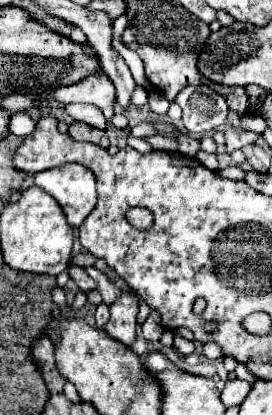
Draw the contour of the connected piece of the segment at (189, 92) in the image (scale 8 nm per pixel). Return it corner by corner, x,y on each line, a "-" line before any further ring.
186,86
174,102
182,108
182,122
192,134
214,132
226,124
228,104
208,86

